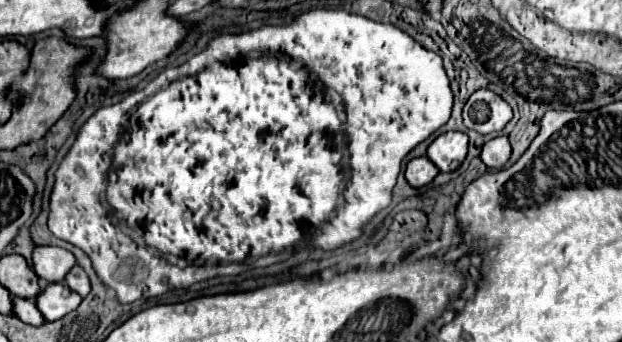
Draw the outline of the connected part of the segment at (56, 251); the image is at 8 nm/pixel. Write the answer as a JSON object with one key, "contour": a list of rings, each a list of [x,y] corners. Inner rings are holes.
{"contour":[[[36,247],[34,249],[34,271],[44,283],[64,281],[68,271],[76,265],[76,257],[68,249],[60,247]]]}

